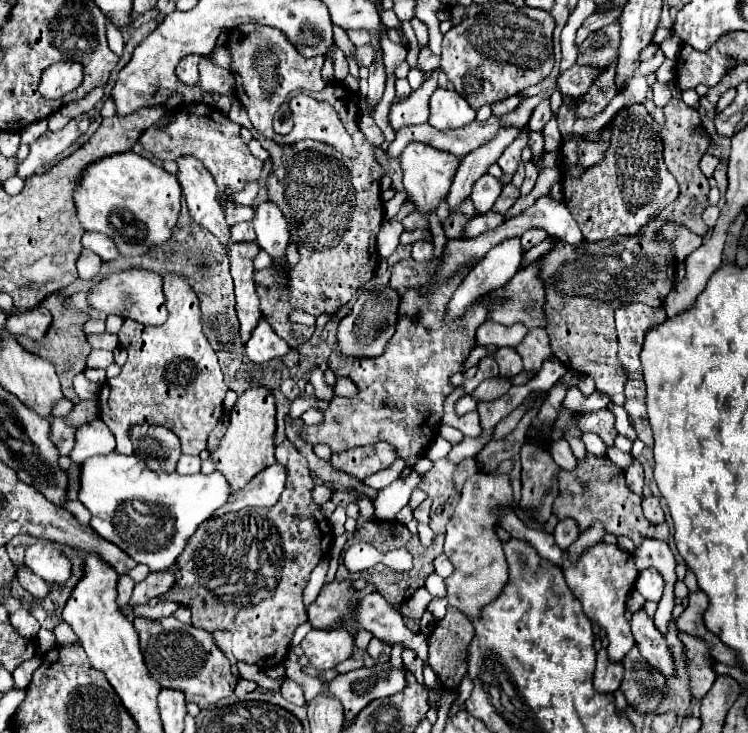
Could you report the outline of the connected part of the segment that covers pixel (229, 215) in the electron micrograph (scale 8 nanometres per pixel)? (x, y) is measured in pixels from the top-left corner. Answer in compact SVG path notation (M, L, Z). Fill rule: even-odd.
M232 198L230 200L222 200L222 210L226 214L226 222L228 224L236 224L236 222L244 222L244 220L252 220L254 218L252 208L236 204Z

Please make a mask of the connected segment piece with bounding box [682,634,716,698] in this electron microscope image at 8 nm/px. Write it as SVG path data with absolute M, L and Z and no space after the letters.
M682 634L682 642L688 652L690 660L690 680L692 680L692 696L694 698L704 698L704 694L710 690L716 672L710 664L710 652L704 640Z

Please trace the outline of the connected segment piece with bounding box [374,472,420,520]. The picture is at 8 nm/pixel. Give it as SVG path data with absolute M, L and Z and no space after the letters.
M412 472L406 480L394 480L390 486L382 488L374 500L376 518L394 520L396 514L408 504L410 494L420 484L420 474Z

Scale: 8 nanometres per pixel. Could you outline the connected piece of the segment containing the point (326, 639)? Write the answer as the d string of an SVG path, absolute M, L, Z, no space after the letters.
M310 630L300 646L310 664L320 672L352 656L352 636L346 630Z

